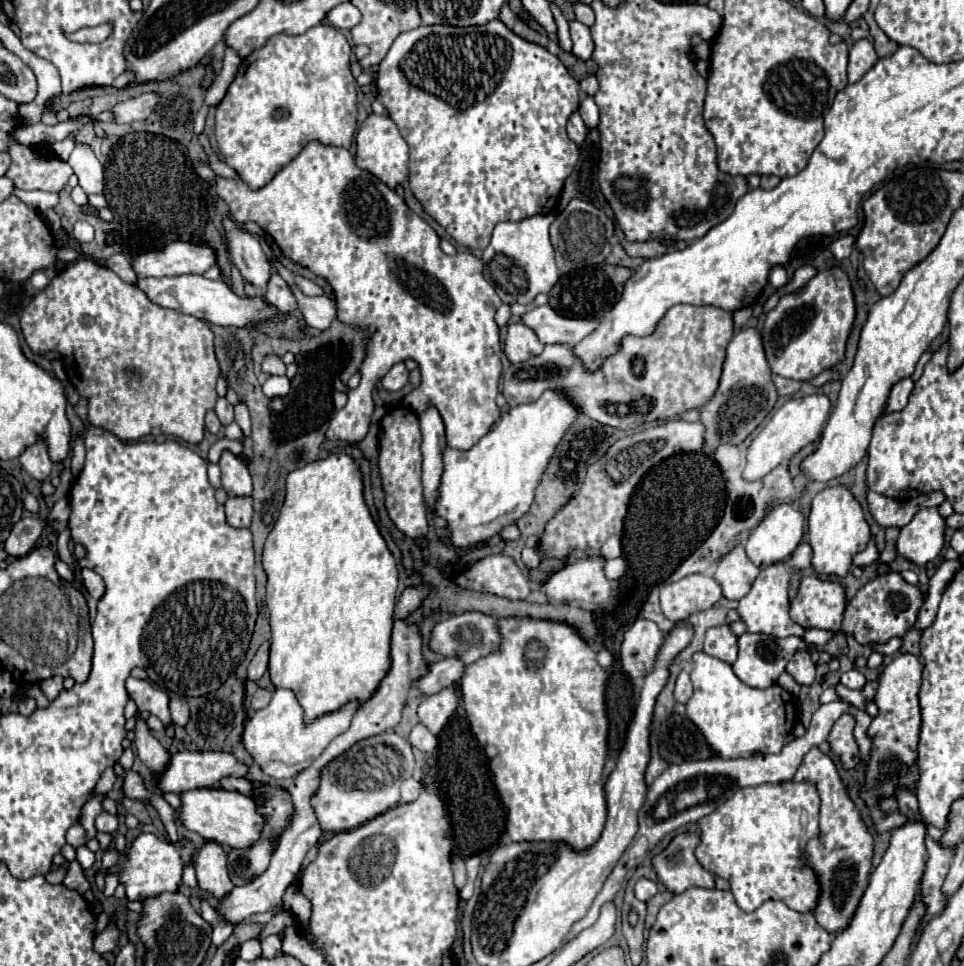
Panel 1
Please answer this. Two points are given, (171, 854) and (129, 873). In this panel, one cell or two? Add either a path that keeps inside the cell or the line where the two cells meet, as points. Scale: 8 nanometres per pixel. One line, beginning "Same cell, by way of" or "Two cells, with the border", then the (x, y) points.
Same cell, by way of (156, 846), (143, 852)

